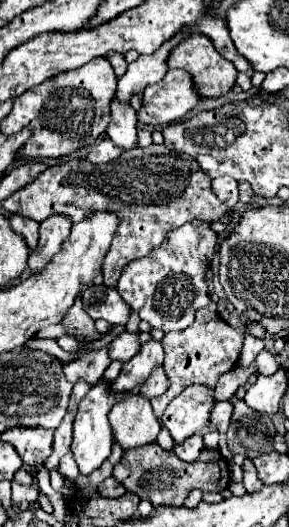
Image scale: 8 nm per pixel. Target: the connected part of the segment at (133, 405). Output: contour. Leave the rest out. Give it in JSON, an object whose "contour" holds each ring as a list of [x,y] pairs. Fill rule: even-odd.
{"contour":[[[131,394],[119,400],[109,412],[109,422],[115,440],[123,450],[151,444],[161,432],[159,418],[153,414],[149,398],[141,394]]]}

